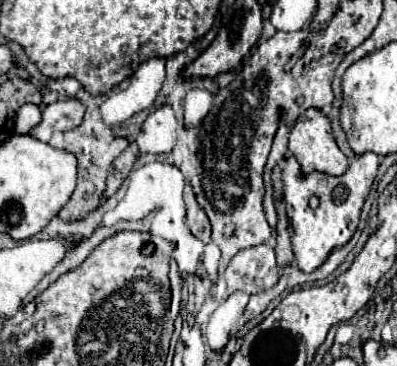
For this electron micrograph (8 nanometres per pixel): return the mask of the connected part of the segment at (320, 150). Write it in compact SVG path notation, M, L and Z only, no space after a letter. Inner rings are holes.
M308 108L304 114L300 114L300 118L296 120L296 124L290 132L288 150L300 162L302 174L324 172L330 176L342 176L348 170L348 158L336 146L336 140L332 136L332 128L330 128L330 120L318 108Z

